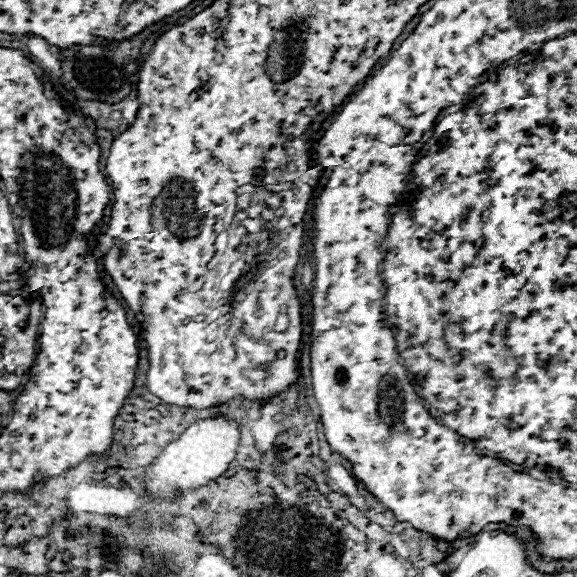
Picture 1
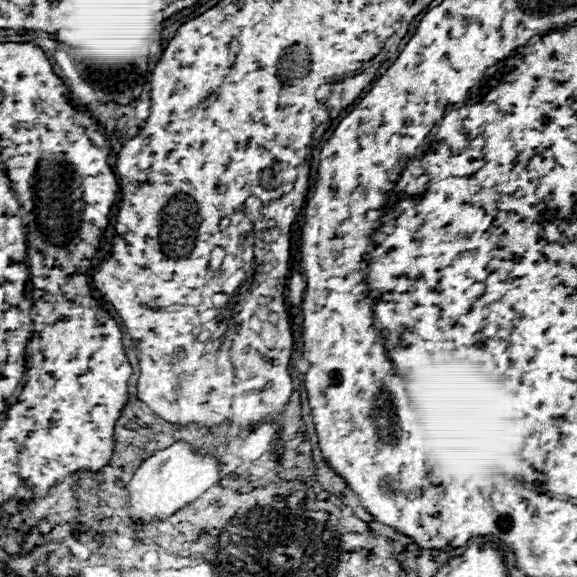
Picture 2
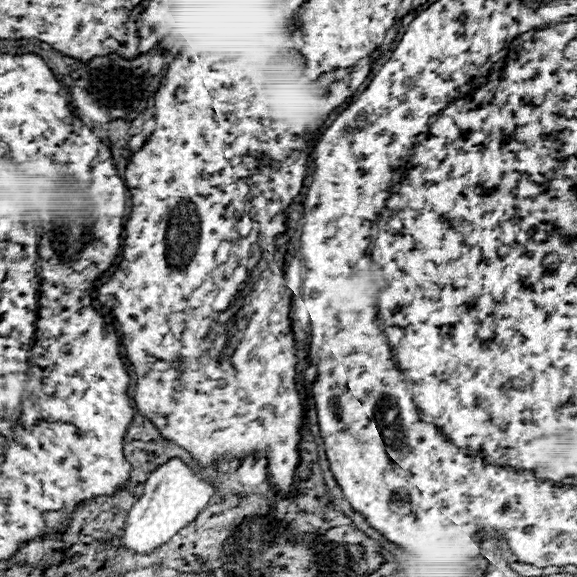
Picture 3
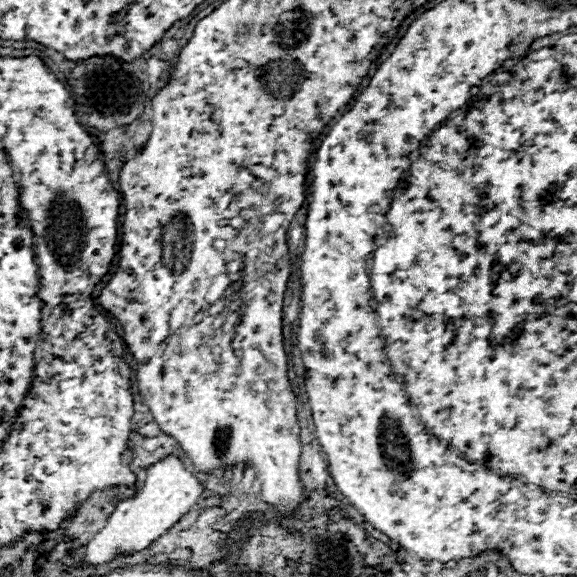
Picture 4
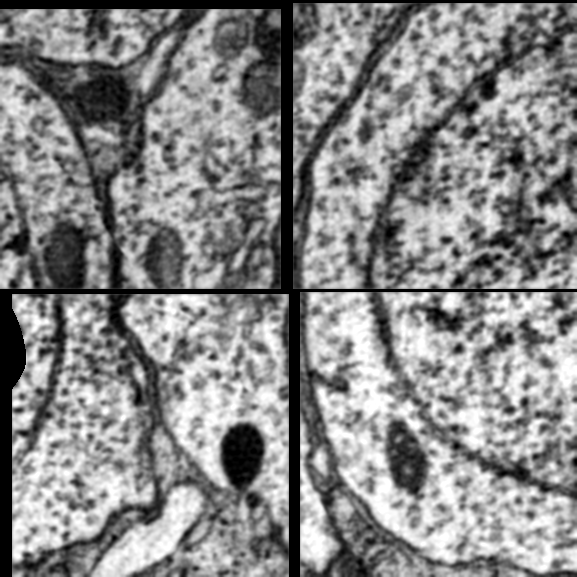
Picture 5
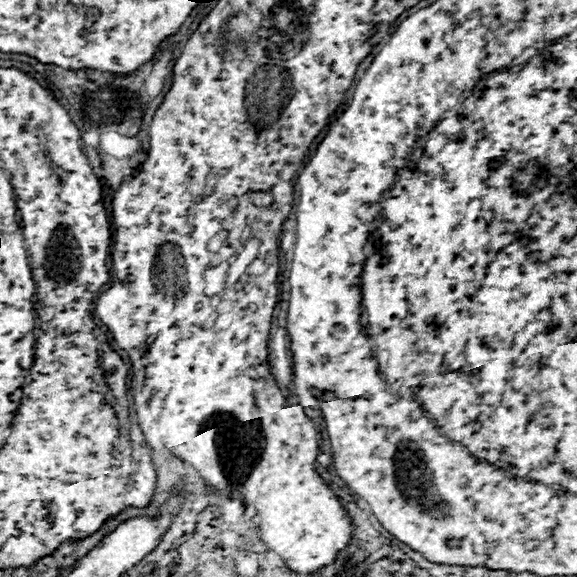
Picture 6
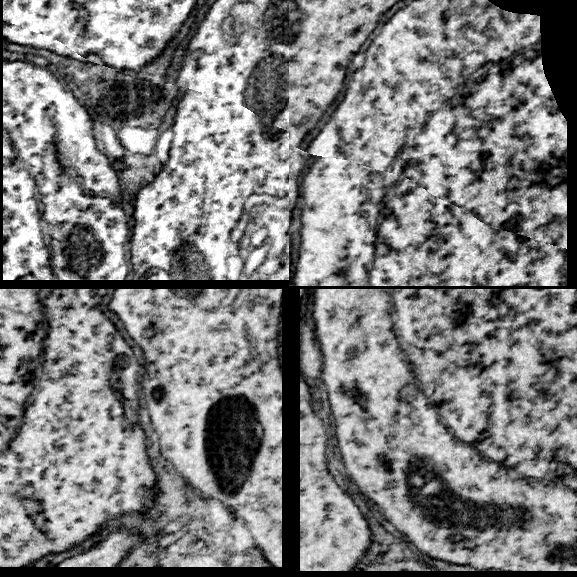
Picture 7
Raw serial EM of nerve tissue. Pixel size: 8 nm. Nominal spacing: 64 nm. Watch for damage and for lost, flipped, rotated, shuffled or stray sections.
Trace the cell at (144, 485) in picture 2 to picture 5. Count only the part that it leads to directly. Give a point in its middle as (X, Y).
(147, 544)

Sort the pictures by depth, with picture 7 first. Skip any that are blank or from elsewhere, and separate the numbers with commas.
7, 6, 5, 4, 3, 2, 1

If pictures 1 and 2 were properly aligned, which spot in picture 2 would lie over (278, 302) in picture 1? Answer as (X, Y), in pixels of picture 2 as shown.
(272, 312)

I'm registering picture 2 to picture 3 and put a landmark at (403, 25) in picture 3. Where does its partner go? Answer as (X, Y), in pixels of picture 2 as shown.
(407, 28)

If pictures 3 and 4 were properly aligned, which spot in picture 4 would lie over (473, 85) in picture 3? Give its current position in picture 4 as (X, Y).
(480, 92)

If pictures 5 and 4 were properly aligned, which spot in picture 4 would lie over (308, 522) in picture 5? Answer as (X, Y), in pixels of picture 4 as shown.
(292, 513)

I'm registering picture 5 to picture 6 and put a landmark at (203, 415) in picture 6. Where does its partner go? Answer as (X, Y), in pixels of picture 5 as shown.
(228, 423)

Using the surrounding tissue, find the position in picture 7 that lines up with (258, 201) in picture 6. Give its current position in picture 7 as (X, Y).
(276, 192)

